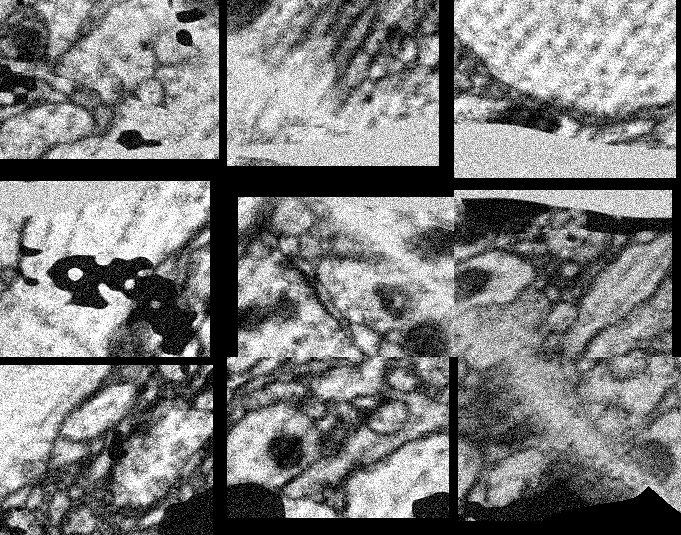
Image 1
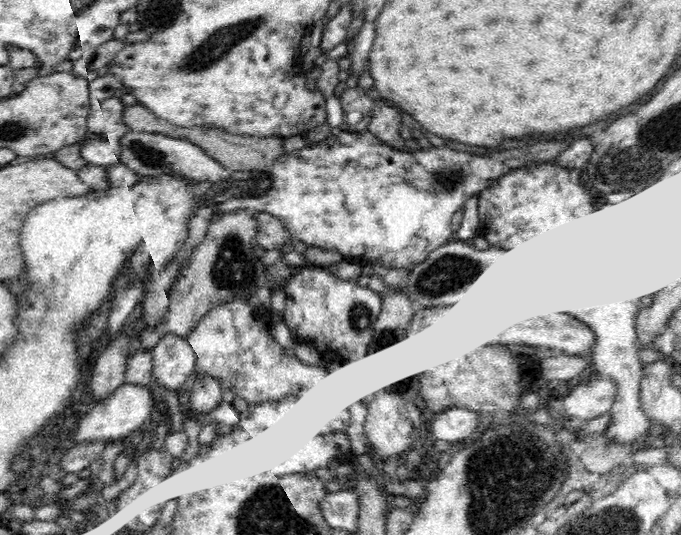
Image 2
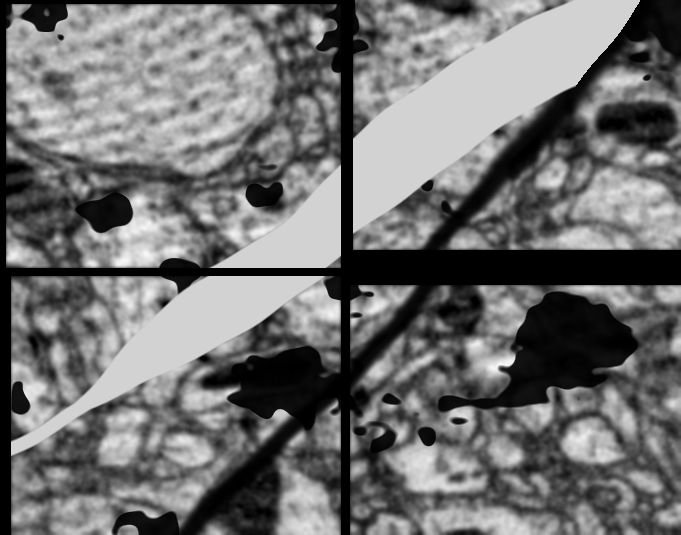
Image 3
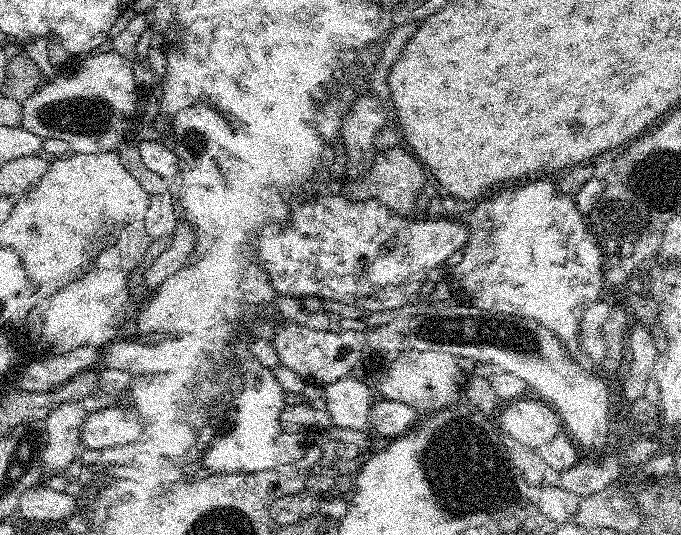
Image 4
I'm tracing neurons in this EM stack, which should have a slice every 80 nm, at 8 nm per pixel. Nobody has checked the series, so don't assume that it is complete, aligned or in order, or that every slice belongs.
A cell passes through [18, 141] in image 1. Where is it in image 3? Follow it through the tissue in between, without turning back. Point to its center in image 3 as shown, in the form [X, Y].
[676, 236]

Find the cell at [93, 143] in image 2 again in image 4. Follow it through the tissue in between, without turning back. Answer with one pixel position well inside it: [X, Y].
[156, 158]

